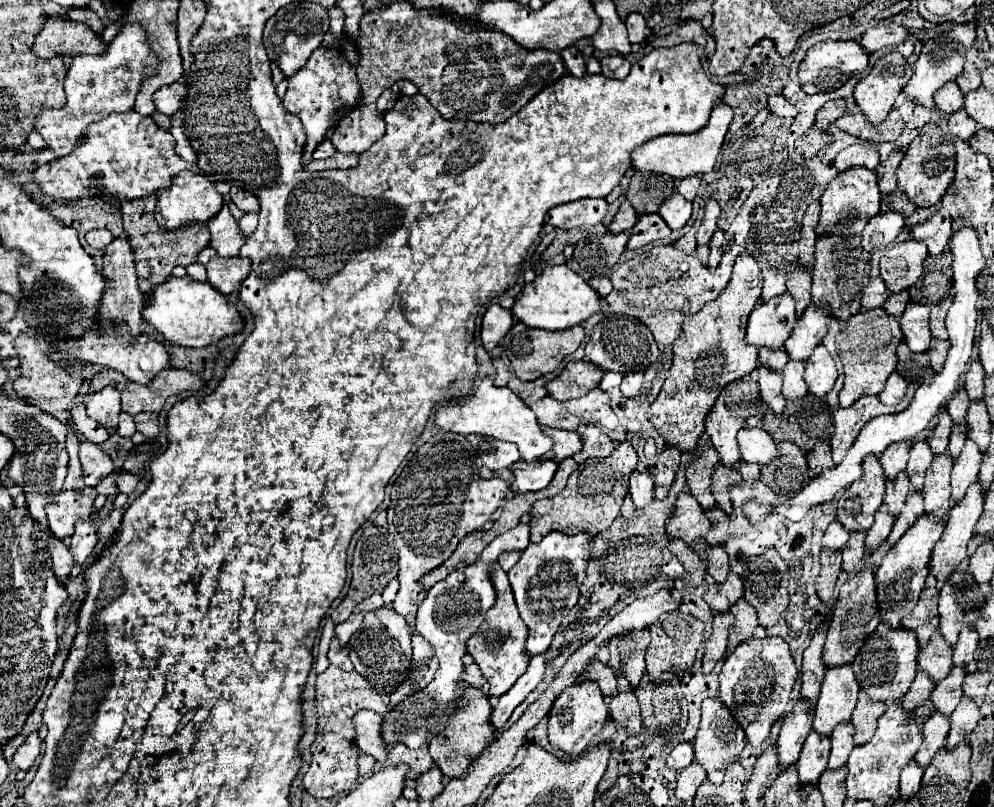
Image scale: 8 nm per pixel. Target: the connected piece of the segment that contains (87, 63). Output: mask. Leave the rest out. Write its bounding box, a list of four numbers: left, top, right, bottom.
[35,25,157,155]

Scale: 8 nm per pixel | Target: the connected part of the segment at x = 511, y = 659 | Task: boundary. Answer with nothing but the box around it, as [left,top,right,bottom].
[467,563,529,695]

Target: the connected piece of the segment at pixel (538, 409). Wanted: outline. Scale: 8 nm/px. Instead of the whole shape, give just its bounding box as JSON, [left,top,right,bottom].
[529,387,617,433]

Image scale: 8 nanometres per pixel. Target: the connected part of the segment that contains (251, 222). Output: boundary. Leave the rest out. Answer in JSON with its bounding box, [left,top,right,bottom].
[239,213,257,235]

